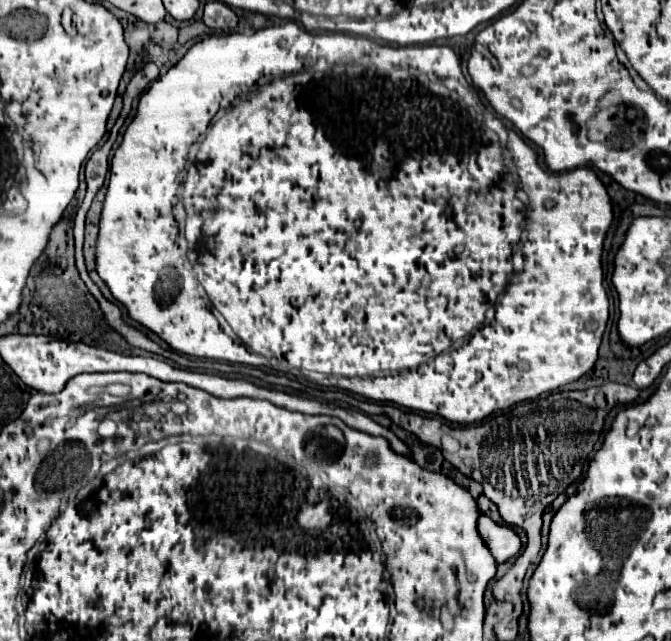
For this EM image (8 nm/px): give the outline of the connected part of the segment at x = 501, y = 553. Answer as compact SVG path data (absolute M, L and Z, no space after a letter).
M480 514L478 518L478 532L498 564L520 552L520 538L516 536L516 532L512 532L508 526L496 524L486 514Z

